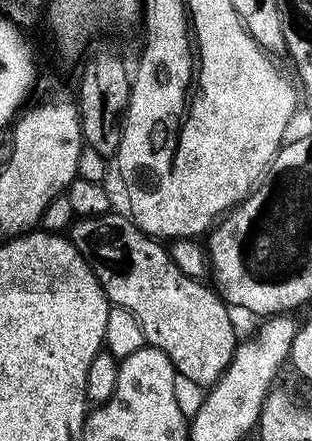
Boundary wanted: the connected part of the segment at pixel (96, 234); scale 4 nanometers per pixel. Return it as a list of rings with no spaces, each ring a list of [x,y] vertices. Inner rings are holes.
[[[109,212],[97,218],[82,218],[72,224],[70,240],[74,248],[86,261],[94,276],[100,281],[100,287],[112,306],[126,308],[138,320],[147,345],[161,350],[170,361],[177,375],[196,386],[211,388],[226,372],[236,347],[236,326],[232,323],[230,307],[211,285],[199,278],[186,276],[178,264],[174,264],[171,253],[164,250],[157,239],[143,233],[127,213]]]

